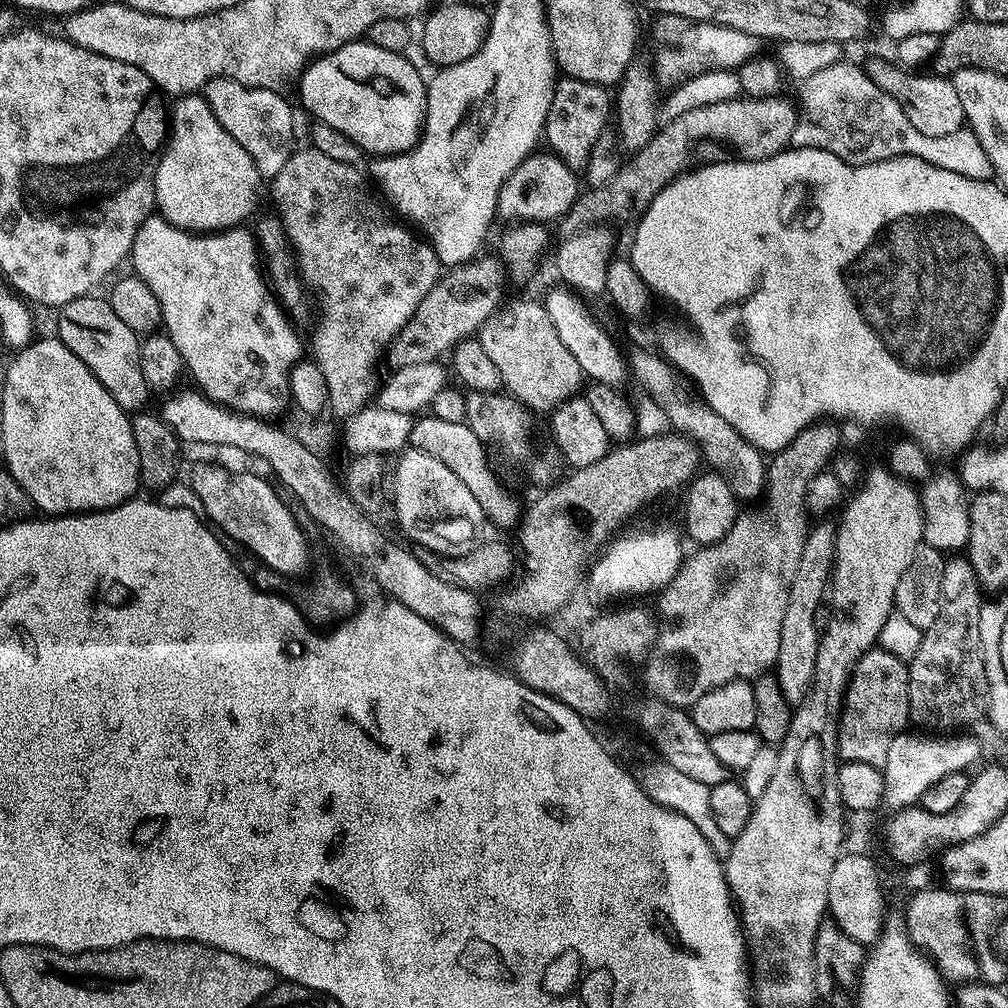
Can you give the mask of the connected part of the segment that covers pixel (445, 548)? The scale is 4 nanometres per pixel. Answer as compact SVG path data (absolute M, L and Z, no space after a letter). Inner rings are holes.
M411 450L405 451L399 459L400 458L401 460L397 462L396 468L394 464L394 476L396 472L396 520L400 523L401 530L412 539L411 543L413 545L421 544L430 550L441 552L443 556L461 556L469 552L471 548L475 548L478 541L481 539L480 531L483 530L484 524L486 525L486 517L482 510L482 506L478 506L478 498L474 498L474 494L470 494L470 490L466 490L465 484L461 482L447 466L442 466L442 462L438 462L438 458L430 458L430 454L422 454L421 452L414 452Z

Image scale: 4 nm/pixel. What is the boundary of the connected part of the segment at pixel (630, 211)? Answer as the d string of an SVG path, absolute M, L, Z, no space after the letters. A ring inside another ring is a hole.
M783 95L767 96L761 100L737 98L726 102L714 102L710 106L698 106L698 110L686 110L678 118L661 123L656 133L646 142L646 146L631 157L630 164L625 163L620 173L613 180L606 182L606 186L588 188L581 191L576 197L574 206L564 216L560 217L558 227L560 236L569 238L581 234L591 233L599 224L616 224L619 220L639 221L644 211L654 202L654 198L671 180L677 180L684 173L693 168L702 168L705 164L725 164L726 162L758 162L766 158L774 158L779 152L785 151L792 143L792 135L796 129L798 108L788 100L783 100Z

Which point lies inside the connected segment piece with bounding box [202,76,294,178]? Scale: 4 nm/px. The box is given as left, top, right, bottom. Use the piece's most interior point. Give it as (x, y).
(260, 121)

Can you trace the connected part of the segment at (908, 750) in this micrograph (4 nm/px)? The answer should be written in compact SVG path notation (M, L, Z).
M920 732L900 733L890 744L889 757L883 766L883 796L885 809L901 812L917 805L930 787L948 774L965 772L971 769L982 756L982 744L972 734L948 734L931 736Z

